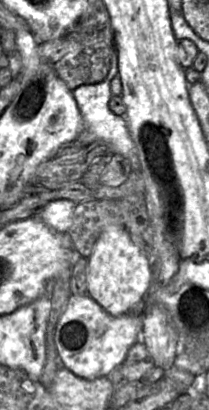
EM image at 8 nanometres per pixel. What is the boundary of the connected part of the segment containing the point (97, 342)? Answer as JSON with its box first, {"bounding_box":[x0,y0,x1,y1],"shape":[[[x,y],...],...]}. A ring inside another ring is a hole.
{"bounding_box":[54,294,142,380],"shape":[[[88,294],[71,295],[66,309],[57,323],[54,339],[62,366],[80,378],[93,380],[108,377],[118,365],[123,364],[130,348],[141,339],[141,332],[142,316],[133,315],[133,313],[112,316]]]}

